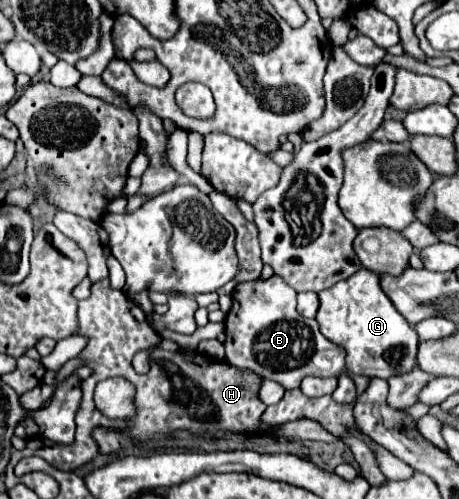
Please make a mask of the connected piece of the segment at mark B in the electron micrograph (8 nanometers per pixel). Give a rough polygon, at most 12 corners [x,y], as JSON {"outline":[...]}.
{"outline":[[280,276],[236,286],[226,360],[298,388],[346,350]]}

